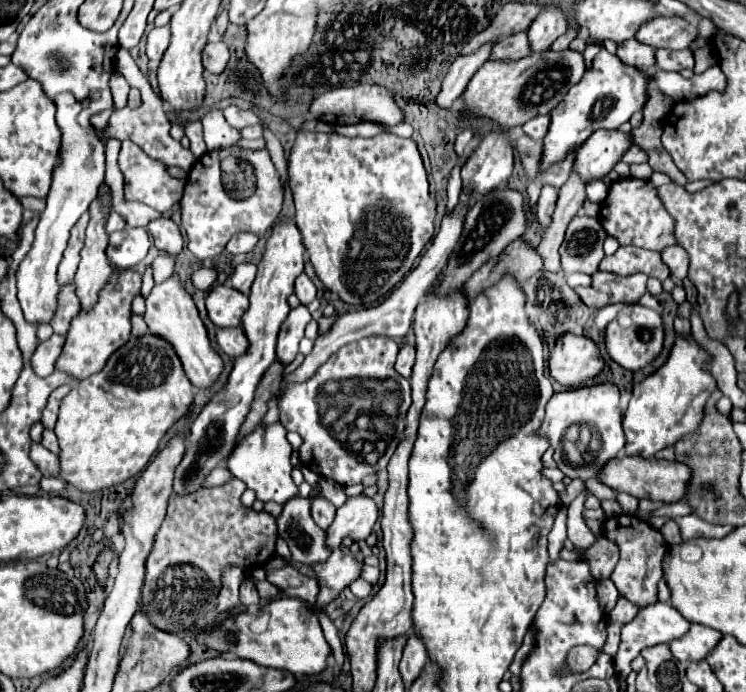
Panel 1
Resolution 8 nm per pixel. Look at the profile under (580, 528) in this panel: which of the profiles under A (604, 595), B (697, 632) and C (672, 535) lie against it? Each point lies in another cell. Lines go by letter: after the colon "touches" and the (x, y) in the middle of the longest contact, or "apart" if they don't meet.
A: apart
B: apart
C: apart

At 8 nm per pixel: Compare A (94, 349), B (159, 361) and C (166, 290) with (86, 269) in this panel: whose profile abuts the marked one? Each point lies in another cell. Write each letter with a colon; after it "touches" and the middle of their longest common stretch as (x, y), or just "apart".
A: touches (100, 294)
B: apart
C: apart

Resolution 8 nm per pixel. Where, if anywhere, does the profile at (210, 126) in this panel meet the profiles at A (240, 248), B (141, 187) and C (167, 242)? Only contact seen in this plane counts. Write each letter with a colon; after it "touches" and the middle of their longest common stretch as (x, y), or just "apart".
A: apart
B: apart
C: apart

